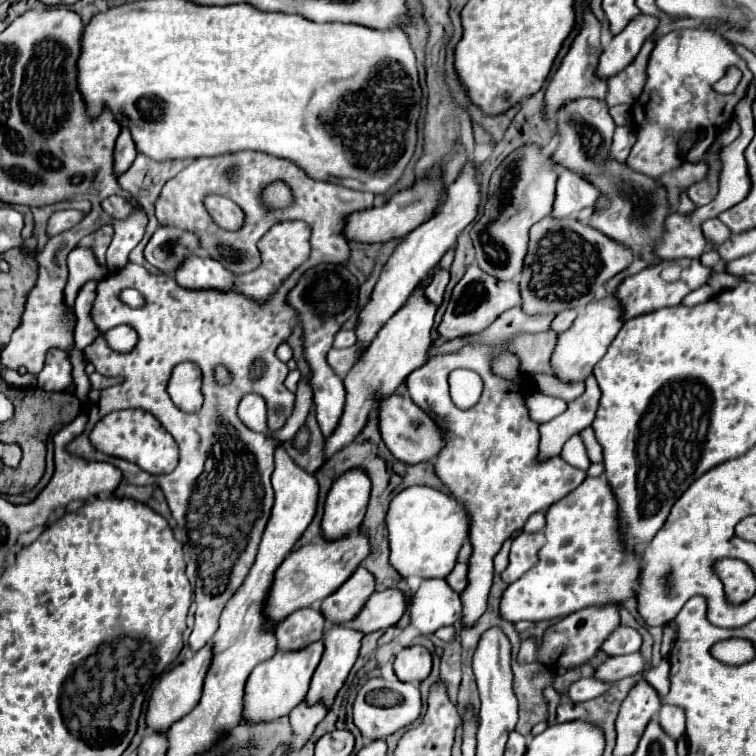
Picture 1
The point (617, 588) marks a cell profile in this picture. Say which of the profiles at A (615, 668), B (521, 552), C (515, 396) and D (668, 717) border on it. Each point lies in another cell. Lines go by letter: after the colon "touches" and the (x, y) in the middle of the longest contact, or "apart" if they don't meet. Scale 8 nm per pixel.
A: apart
B: touches (537, 560)
C: touches (566, 495)
D: apart

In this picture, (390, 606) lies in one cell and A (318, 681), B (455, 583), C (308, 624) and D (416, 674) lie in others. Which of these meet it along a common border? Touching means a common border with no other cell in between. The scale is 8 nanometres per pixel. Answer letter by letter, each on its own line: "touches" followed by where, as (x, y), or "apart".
A: touches (355, 629)
B: apart
C: apart
D: apart

